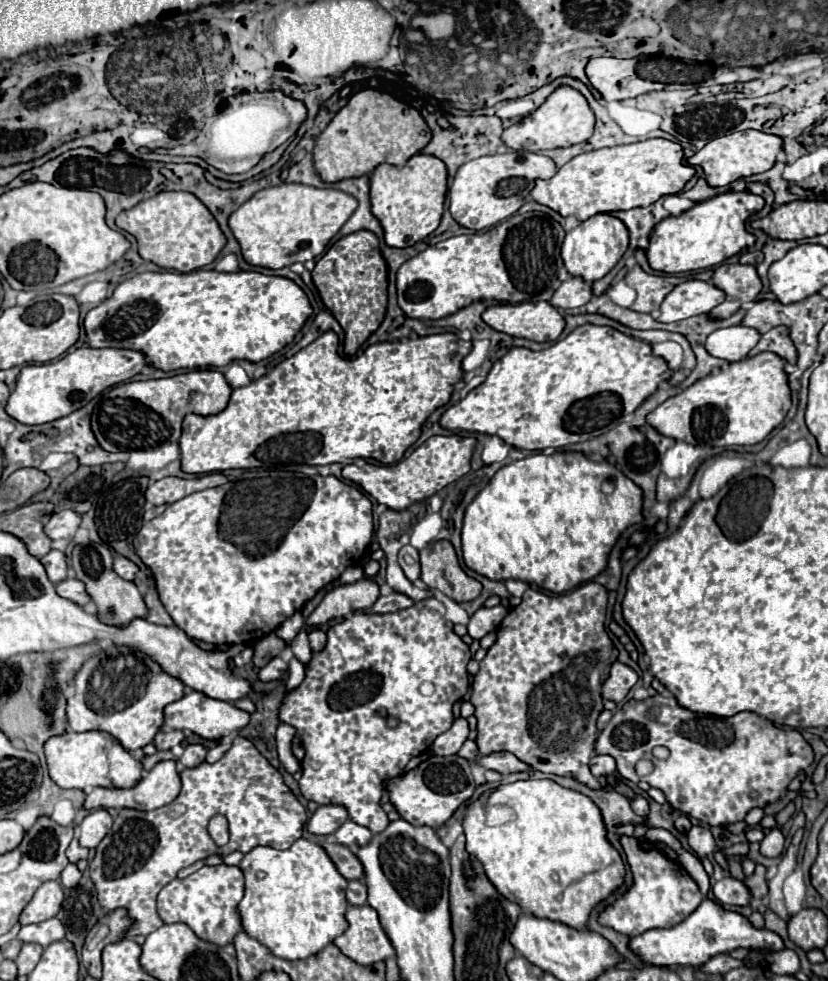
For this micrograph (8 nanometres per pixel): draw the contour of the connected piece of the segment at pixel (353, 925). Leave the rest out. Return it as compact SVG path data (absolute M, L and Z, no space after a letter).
M370 905L348 907L346 911L348 929L334 939L334 945L352 961L360 965L372 965L394 957L394 947L386 937L378 913Z

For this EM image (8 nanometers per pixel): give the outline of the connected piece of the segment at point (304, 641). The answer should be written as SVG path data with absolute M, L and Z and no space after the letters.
M304 625L300 631L298 631L298 635L292 639L292 653L296 655L296 659L298 661L302 661L302 663L308 663L310 661L310 653L312 653L312 649L310 649L310 643L308 643L308 627Z

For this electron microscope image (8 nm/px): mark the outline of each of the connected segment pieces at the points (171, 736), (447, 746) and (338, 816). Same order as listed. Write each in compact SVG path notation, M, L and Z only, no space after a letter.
M160 731L154 739L154 745L158 749L172 749L174 745L180 745L184 739L182 731Z
M456 717L452 721L452 727L446 731L446 733L440 733L434 743L432 743L432 751L436 755L442 755L442 757L448 757L448 755L456 755L458 749L462 747L462 743L466 741L468 737L468 723L464 717Z
M320 805L308 820L308 831L314 835L329 835L337 831L348 813L341 805Z

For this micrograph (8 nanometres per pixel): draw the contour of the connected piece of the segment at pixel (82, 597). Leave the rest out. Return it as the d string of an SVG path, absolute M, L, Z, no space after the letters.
M64 579L64 581L56 583L56 593L64 599L70 599L70 601L78 603L78 605L90 603L90 595L86 593L86 587L78 579Z

